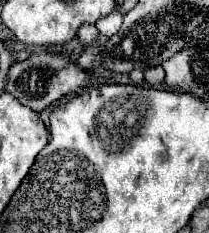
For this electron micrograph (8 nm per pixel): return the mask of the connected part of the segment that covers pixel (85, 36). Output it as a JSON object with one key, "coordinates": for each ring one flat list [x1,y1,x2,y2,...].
{"coordinates":[[82,25,82,27,78,29,78,39,80,39,84,45,92,45,98,37,100,37,100,31,98,31,94,25]]}

